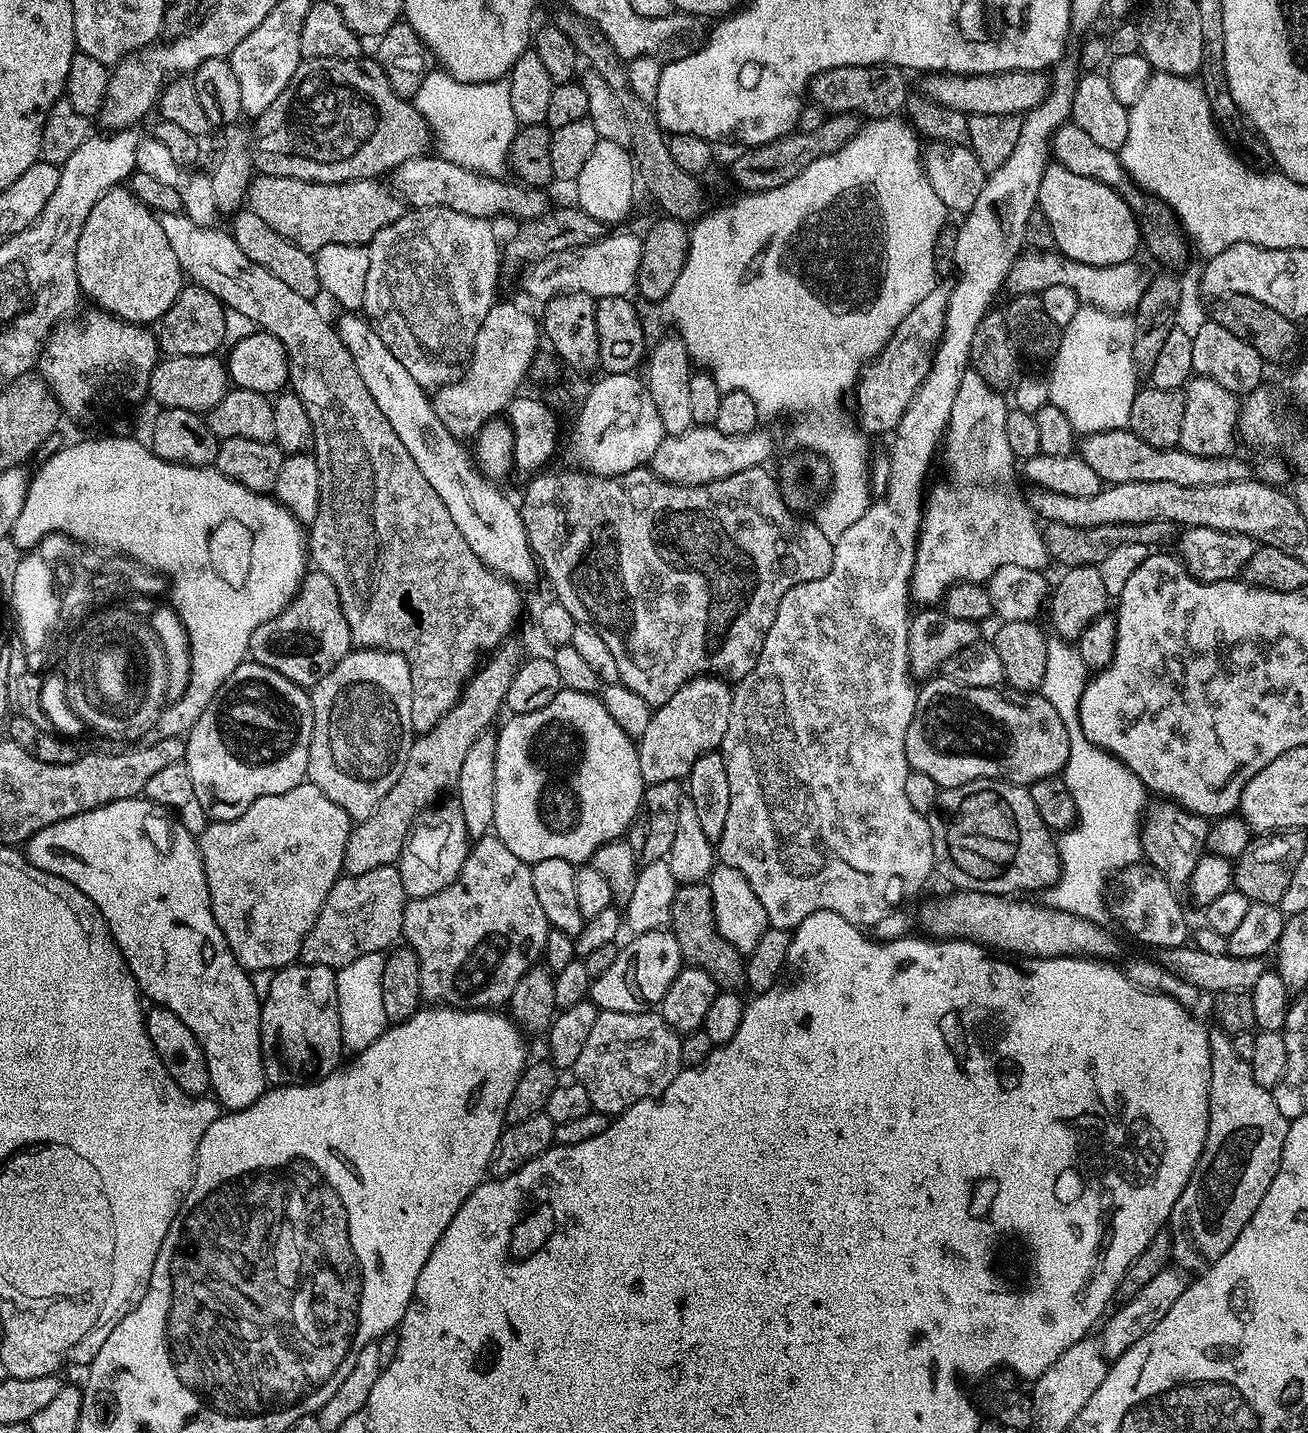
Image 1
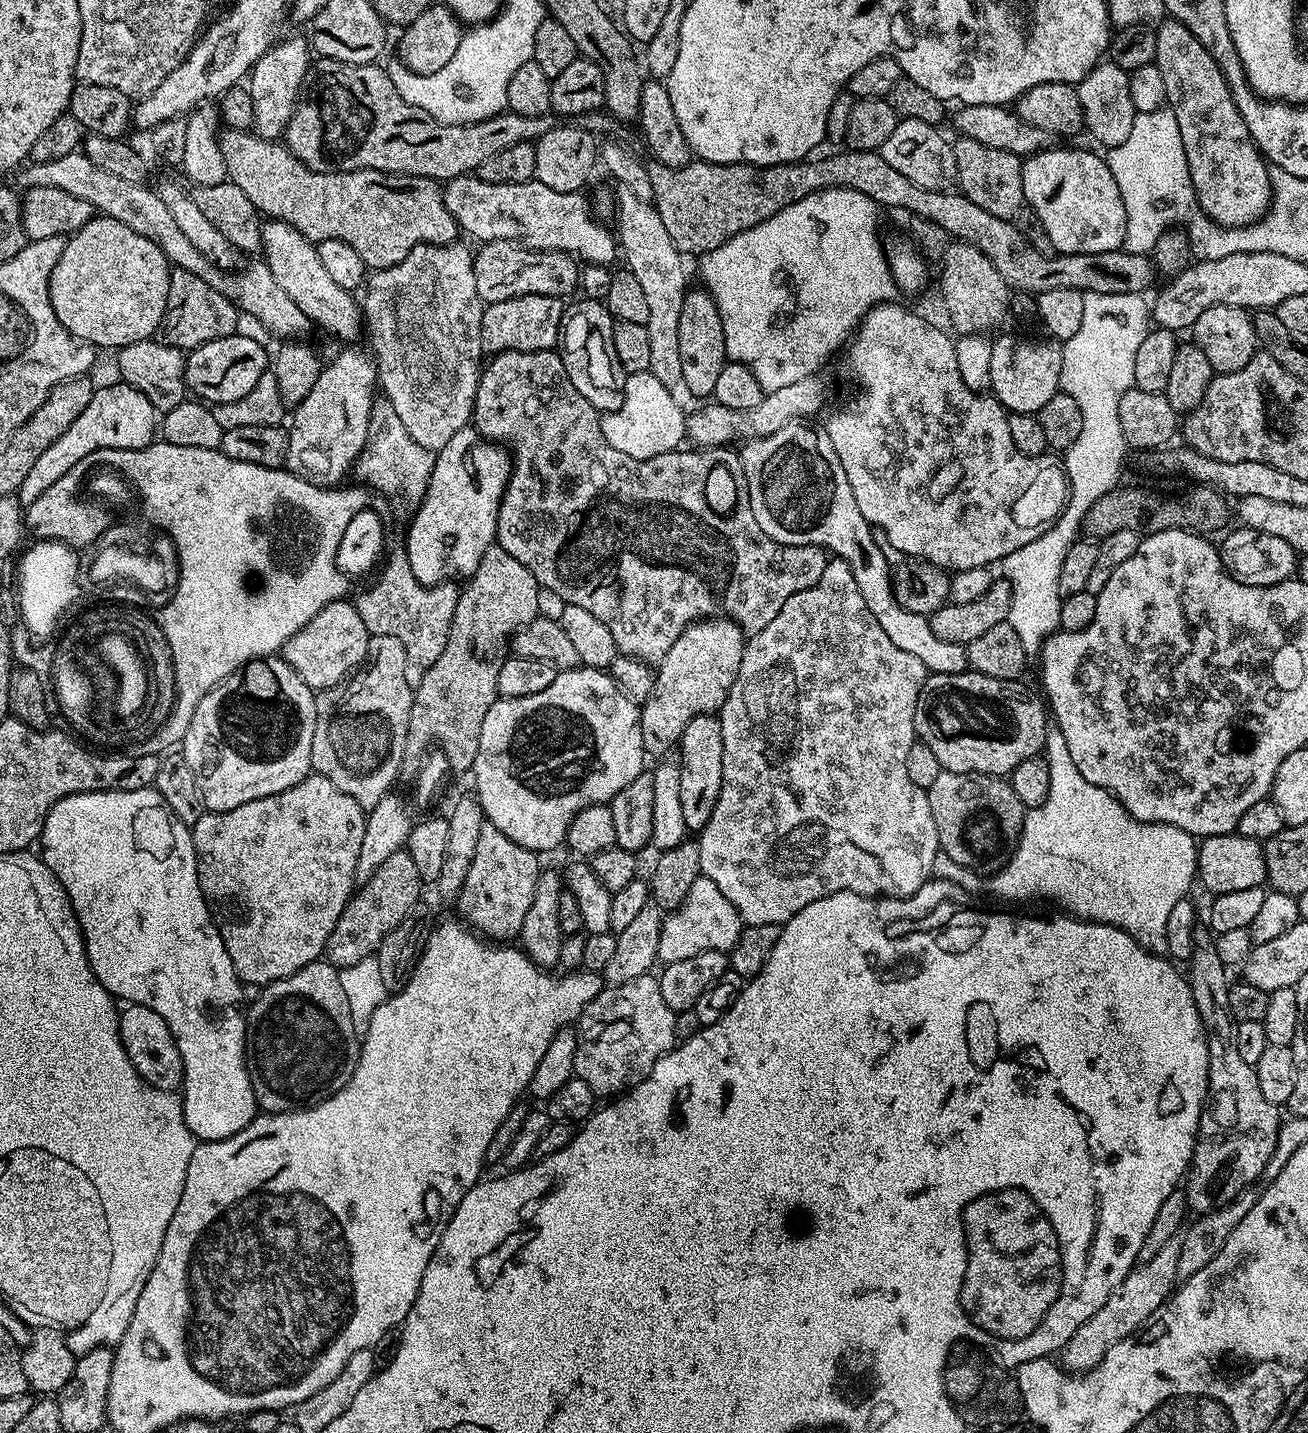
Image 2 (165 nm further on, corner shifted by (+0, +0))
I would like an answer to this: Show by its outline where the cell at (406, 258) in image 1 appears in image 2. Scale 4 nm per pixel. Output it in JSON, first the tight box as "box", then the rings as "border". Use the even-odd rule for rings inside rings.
{"box":[362,243,486,454],"border":[[[460,243],[419,244],[414,246],[414,250],[410,250],[410,254],[406,254],[406,258],[402,258],[397,264],[389,268],[375,269],[367,277],[366,287],[363,289],[363,292],[365,291],[364,300],[362,296],[362,320],[366,325],[366,336],[368,332],[369,338],[372,339],[370,352],[376,365],[379,391],[384,391],[381,392],[383,399],[388,400],[390,406],[394,406],[394,411],[398,414],[398,418],[402,418],[402,426],[406,426],[406,431],[410,433],[410,438],[414,438],[414,442],[418,442],[418,446],[428,449],[433,454],[439,452],[442,446],[446,446],[446,442],[450,442],[450,438],[454,438],[454,434],[458,434],[458,430],[469,427],[472,419],[474,398],[480,385],[480,373],[482,371],[482,359],[480,360],[480,356],[483,357],[485,355],[484,347],[482,346],[482,314],[486,305],[480,299],[478,285],[474,282],[473,249],[471,247],[468,249],[466,245]]]}

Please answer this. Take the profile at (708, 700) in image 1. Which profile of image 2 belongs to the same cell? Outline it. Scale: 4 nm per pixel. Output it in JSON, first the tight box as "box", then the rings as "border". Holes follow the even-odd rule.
{"box":[639,618,746,758],"border":[[[709,618],[696,621],[678,638],[678,642],[674,642],[674,646],[670,646],[670,654],[666,654],[655,669],[652,696],[639,705],[642,742],[649,757],[660,758],[671,753],[679,745],[682,730],[686,730],[694,718],[719,713],[730,694],[730,686],[734,686],[734,678],[738,678],[745,643],[746,633],[733,620]]]}

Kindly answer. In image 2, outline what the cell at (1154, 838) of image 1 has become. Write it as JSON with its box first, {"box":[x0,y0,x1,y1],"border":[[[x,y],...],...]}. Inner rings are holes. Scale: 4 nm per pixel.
{"box":[1186,926,1282,1214],"border":[[[1197,926],[1194,930],[1194,942],[1196,949],[1186,962],[1186,979],[1194,994],[1194,1006],[1198,1006],[1208,1043],[1208,1098],[1200,1114],[1196,1149],[1186,1173],[1186,1195],[1189,1209],[1193,1213],[1203,1214],[1219,1208],[1221,1204],[1229,1204],[1239,1192],[1245,1191],[1256,1179],[1259,1181],[1263,1177],[1264,1167],[1270,1162],[1274,1146],[1278,1142],[1282,1115],[1280,1116],[1281,1109],[1277,1105],[1266,1102],[1261,1088],[1258,1087],[1255,1067],[1238,1055],[1238,1022],[1230,1010],[1229,969],[1222,958],[1218,958],[1213,933],[1207,927]]]}

